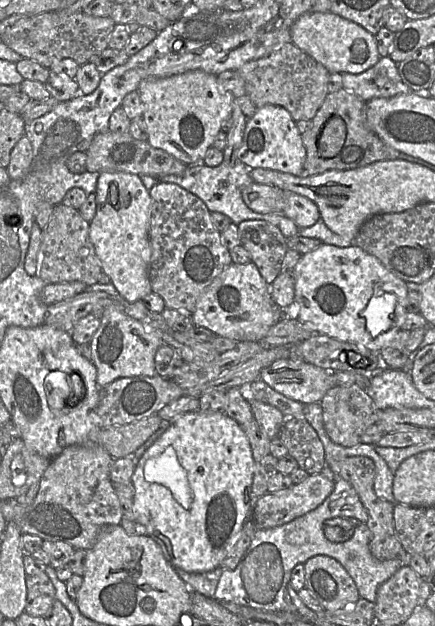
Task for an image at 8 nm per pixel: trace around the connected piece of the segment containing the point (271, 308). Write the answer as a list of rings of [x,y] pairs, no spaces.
[[[252,261],[246,264],[232,263],[224,269],[202,292],[192,312],[195,326],[241,342],[262,342],[270,328],[282,317],[284,313],[272,298],[271,286]]]

